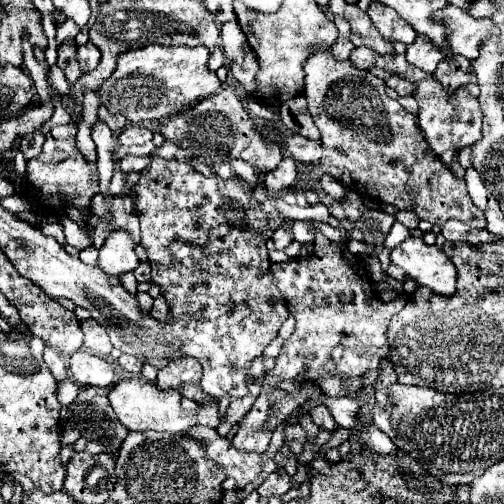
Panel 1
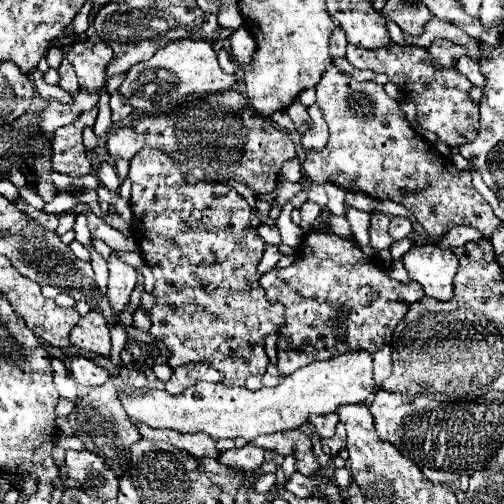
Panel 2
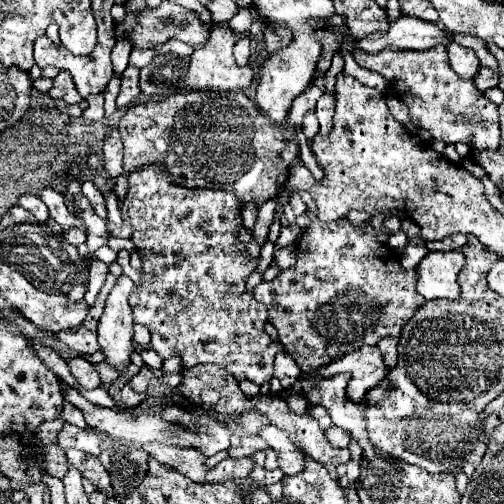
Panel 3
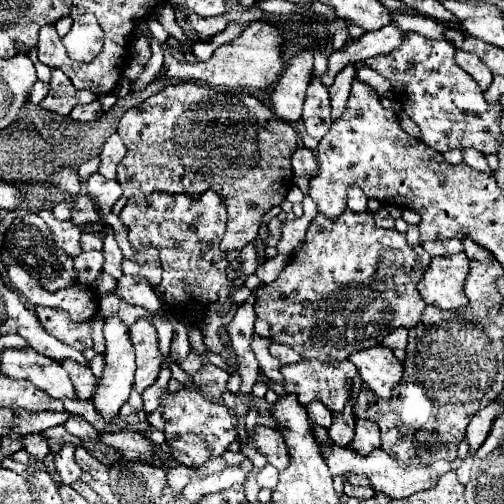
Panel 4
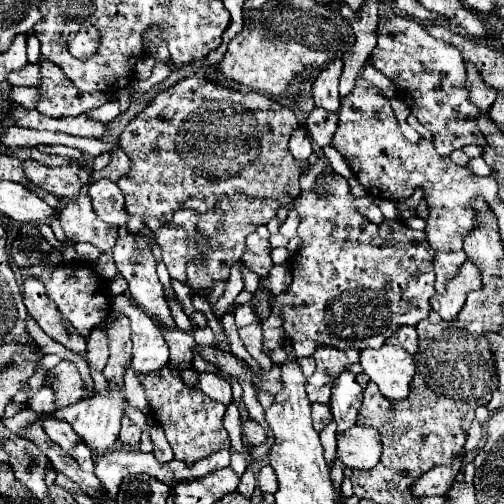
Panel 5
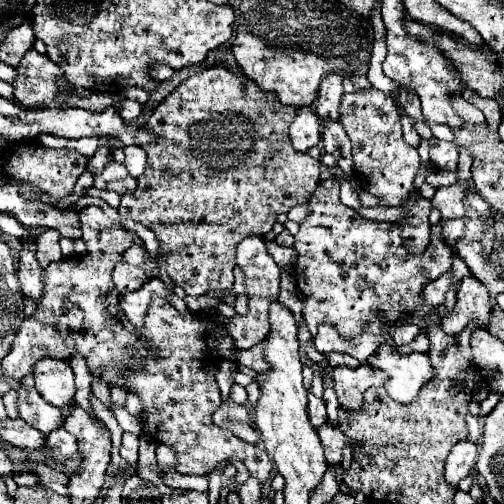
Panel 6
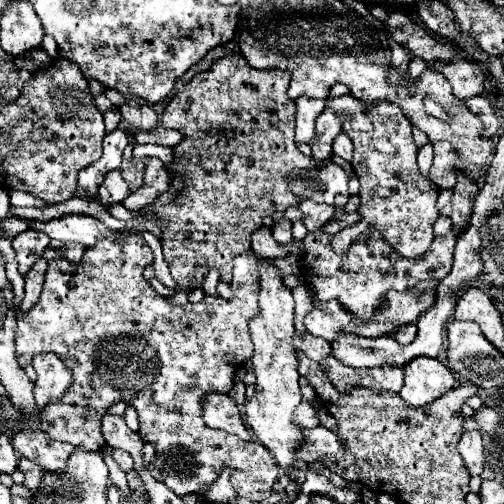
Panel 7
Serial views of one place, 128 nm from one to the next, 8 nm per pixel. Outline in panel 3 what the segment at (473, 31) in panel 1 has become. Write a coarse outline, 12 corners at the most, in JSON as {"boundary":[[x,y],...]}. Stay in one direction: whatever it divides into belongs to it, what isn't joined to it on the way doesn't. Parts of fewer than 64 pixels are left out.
{"boundary":[[400,16],[388,32],[360,38],[356,46],[376,54],[432,48],[450,42],[438,24]]}

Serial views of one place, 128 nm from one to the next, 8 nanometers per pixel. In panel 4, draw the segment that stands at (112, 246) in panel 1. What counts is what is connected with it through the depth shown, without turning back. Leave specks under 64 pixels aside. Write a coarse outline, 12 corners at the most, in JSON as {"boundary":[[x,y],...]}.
{"boundary":[[104,320],[106,366],[92,404],[112,422],[134,382],[128,326]]}

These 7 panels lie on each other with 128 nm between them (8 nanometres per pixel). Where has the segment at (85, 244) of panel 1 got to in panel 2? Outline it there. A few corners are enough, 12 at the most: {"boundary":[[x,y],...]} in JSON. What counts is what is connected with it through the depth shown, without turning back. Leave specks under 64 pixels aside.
{"boundary":[[94,248],[90,264],[96,272],[96,286],[106,290],[108,286],[108,266]]}

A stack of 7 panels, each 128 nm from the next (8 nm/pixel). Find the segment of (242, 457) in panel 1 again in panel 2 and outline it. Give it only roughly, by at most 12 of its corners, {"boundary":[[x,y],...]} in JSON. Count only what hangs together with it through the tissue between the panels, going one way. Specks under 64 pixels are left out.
{"boundary":[[138,420],[132,424],[142,438],[168,442],[196,458],[218,458],[208,434],[156,430]]}

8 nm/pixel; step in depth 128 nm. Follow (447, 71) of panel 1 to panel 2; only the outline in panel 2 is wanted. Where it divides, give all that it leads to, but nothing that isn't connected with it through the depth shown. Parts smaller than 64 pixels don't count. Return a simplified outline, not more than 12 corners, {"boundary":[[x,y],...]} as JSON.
{"boundary":[[470,56],[456,62],[456,70],[462,72],[474,86],[486,84],[478,62]]}

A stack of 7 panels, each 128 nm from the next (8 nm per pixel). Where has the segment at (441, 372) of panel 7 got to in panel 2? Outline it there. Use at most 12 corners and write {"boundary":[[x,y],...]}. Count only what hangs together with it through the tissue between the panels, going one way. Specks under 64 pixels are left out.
{"boundary":[[372,356],[308,364],[276,388],[198,382],[124,396],[152,428],[242,438],[376,392]]}

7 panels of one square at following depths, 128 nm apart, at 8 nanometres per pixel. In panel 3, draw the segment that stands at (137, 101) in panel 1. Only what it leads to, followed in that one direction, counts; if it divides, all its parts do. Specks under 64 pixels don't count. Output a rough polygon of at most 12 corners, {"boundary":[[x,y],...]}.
{"boundary":[[216,26],[190,62],[158,54],[140,70],[144,96],[244,90],[256,72],[238,66],[242,36]]}

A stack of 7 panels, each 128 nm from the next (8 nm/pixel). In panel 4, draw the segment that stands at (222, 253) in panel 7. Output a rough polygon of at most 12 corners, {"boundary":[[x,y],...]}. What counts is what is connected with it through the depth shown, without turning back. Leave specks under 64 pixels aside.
{"boundary":[[166,86],[124,112],[124,196],[220,190],[224,254],[292,188],[292,124]]}

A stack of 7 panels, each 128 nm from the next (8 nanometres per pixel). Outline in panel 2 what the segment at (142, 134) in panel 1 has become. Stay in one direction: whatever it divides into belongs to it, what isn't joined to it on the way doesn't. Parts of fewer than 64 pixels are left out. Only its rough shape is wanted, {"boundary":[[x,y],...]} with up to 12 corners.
{"boundary":[[132,128],[112,130],[106,150],[116,158],[132,160],[146,140]]}

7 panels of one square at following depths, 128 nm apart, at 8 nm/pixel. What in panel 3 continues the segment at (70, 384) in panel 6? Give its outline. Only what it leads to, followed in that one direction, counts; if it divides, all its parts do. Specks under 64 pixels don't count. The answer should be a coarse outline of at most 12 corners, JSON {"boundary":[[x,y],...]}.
{"boundary":[[80,356],[68,366],[82,388],[92,390],[102,384],[96,368]]}

